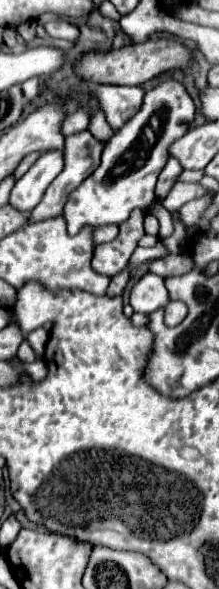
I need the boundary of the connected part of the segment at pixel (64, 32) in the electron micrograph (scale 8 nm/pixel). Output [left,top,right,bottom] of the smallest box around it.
[44,21,80,39]

